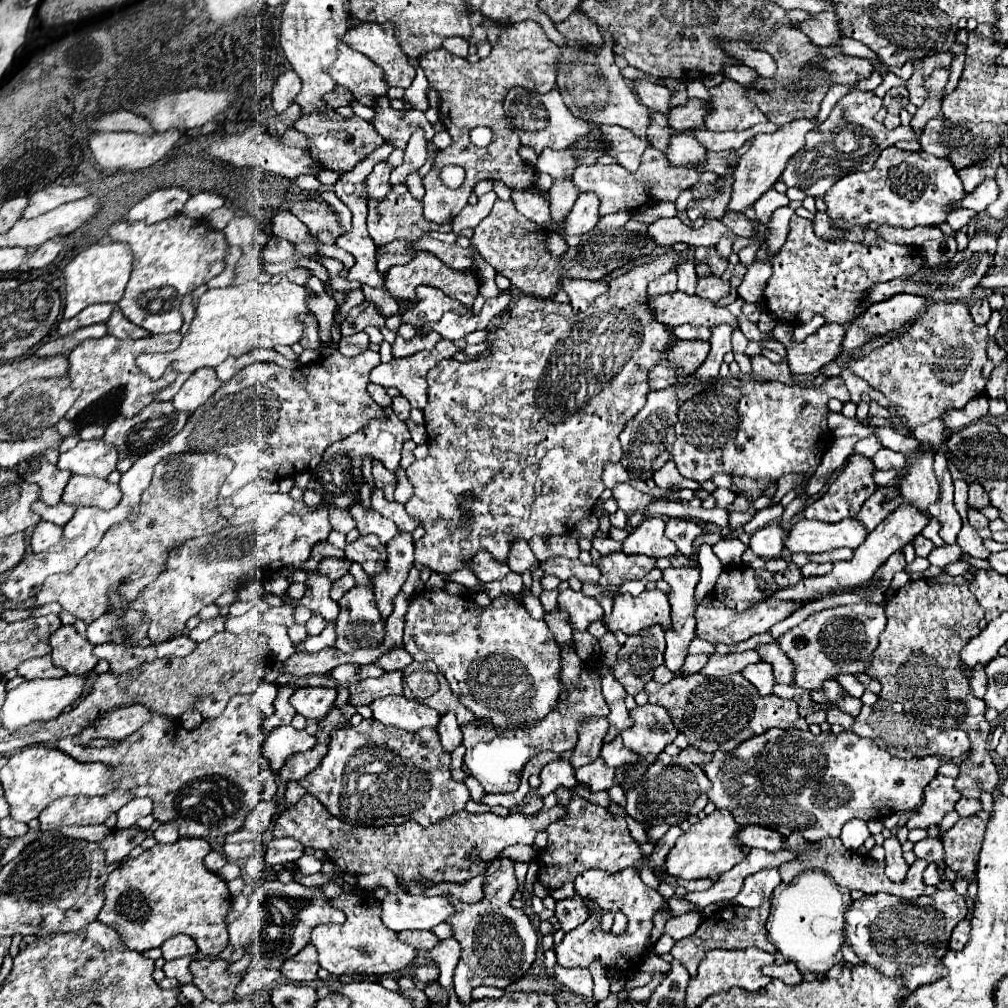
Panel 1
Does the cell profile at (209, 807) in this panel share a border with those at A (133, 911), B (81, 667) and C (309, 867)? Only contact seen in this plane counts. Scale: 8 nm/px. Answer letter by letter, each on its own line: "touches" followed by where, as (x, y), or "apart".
A: touches (197, 837)
B: apart
C: apart

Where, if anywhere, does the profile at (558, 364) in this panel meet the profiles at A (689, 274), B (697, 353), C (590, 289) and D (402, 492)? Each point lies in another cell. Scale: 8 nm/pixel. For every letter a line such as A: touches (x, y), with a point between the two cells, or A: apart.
A: touches (681, 264)
B: touches (669, 348)
C: touches (591, 304)
D: touches (411, 485)

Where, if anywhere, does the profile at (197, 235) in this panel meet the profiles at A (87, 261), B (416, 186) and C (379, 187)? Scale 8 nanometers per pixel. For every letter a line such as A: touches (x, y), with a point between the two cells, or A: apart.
A: touches (130, 272)
B: apart
C: apart

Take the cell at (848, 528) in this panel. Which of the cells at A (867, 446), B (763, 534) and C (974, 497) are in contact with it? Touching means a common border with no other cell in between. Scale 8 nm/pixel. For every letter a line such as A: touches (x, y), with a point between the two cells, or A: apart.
A: apart
B: touches (784, 540)
C: apart

